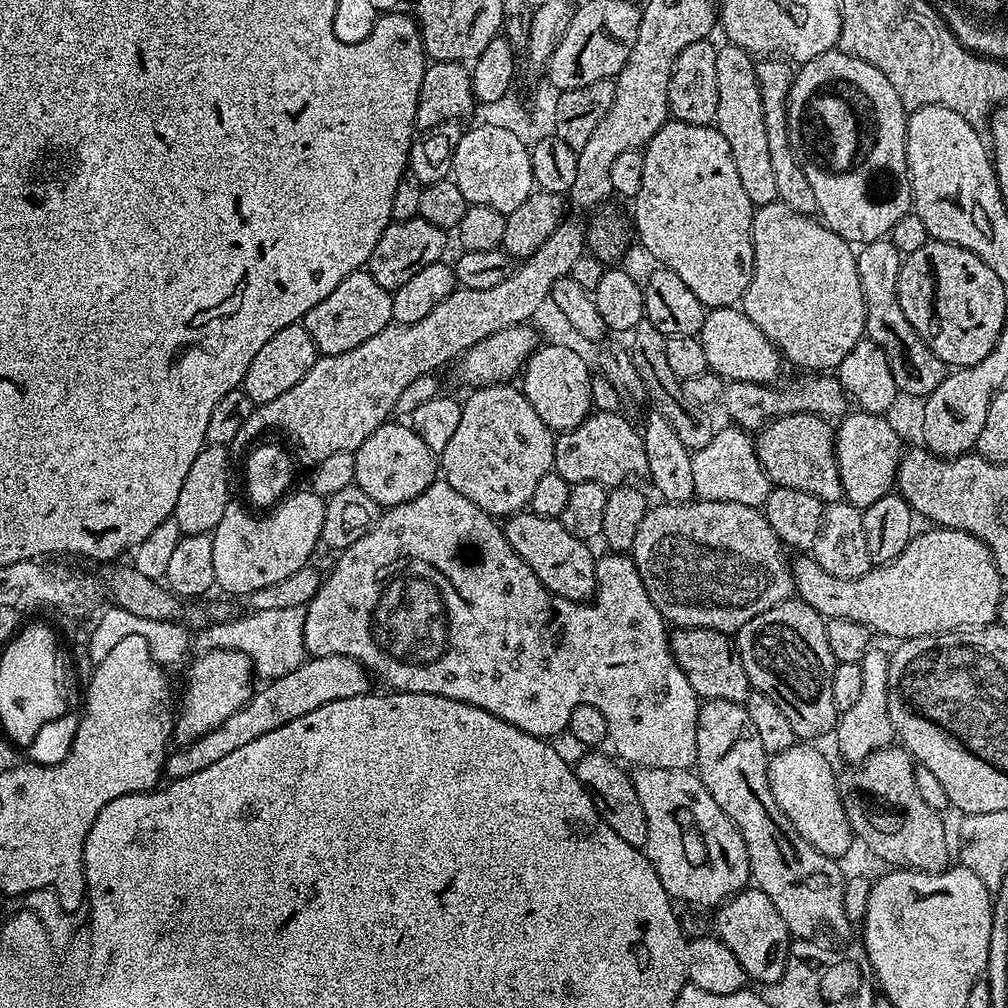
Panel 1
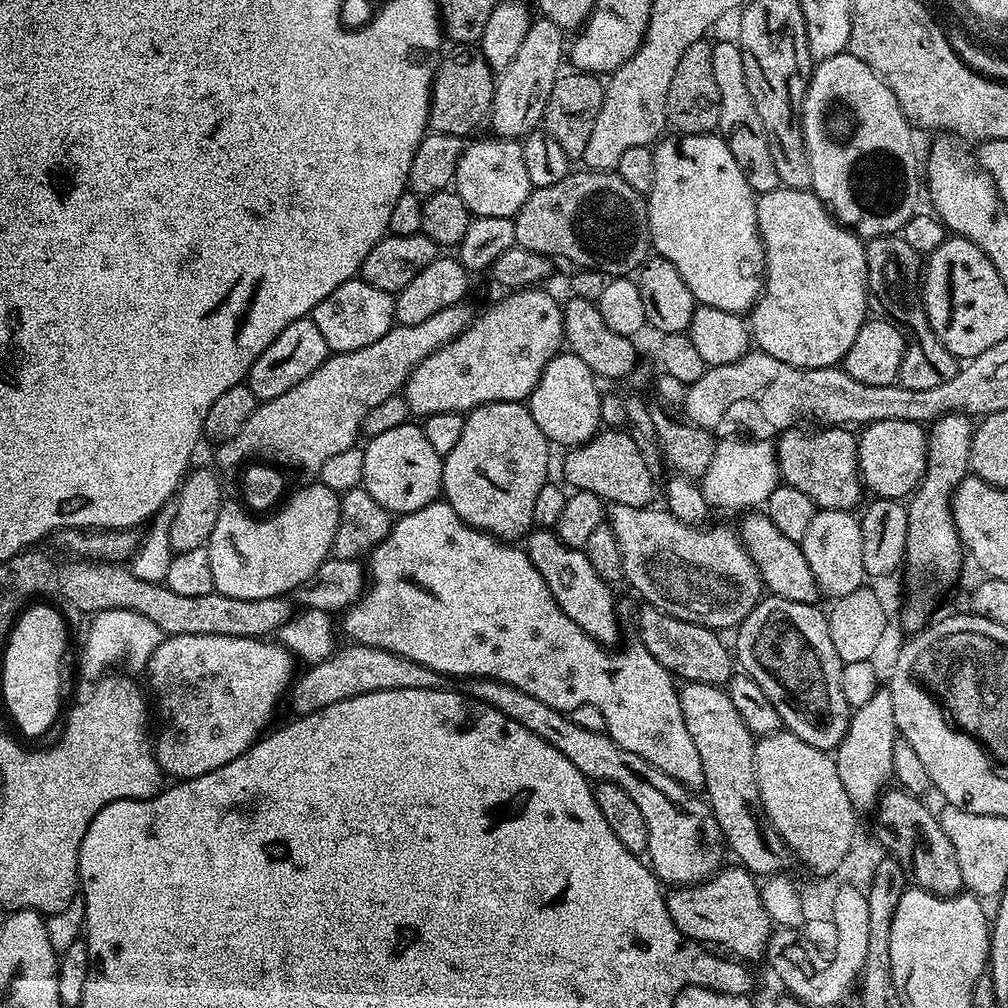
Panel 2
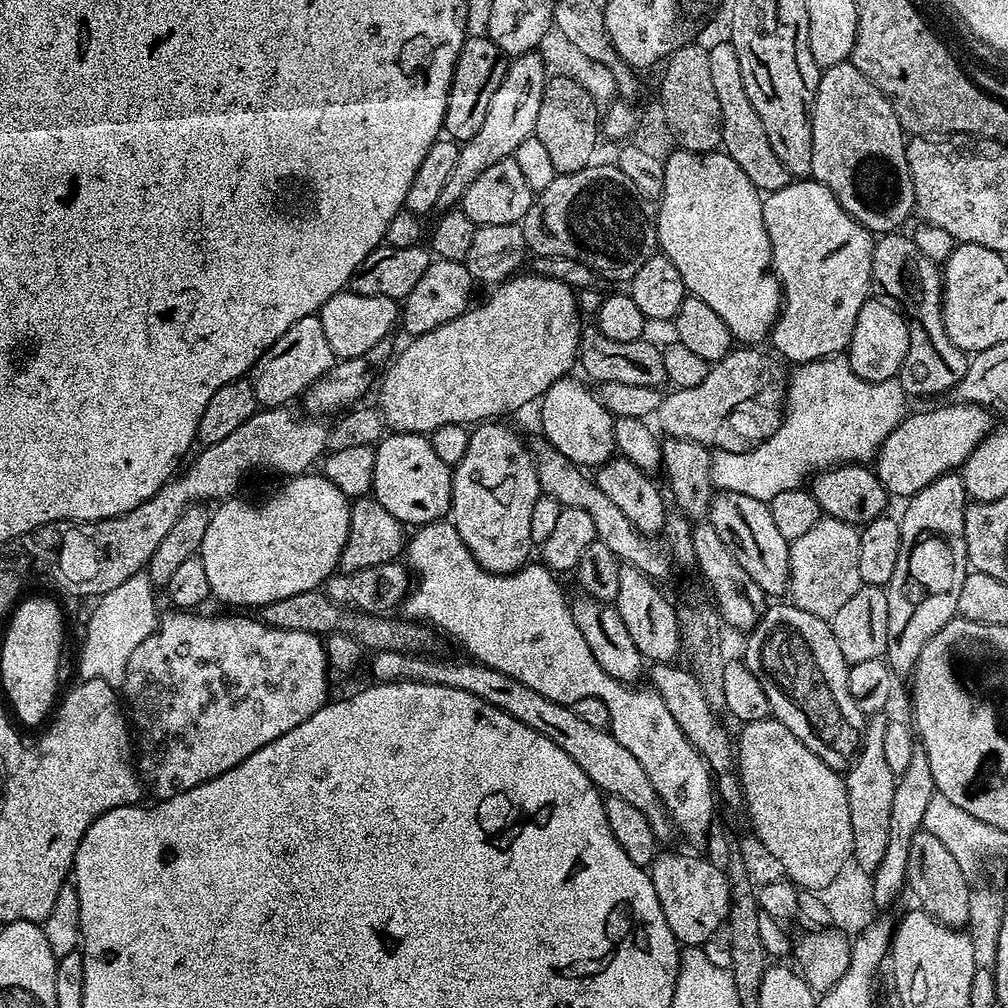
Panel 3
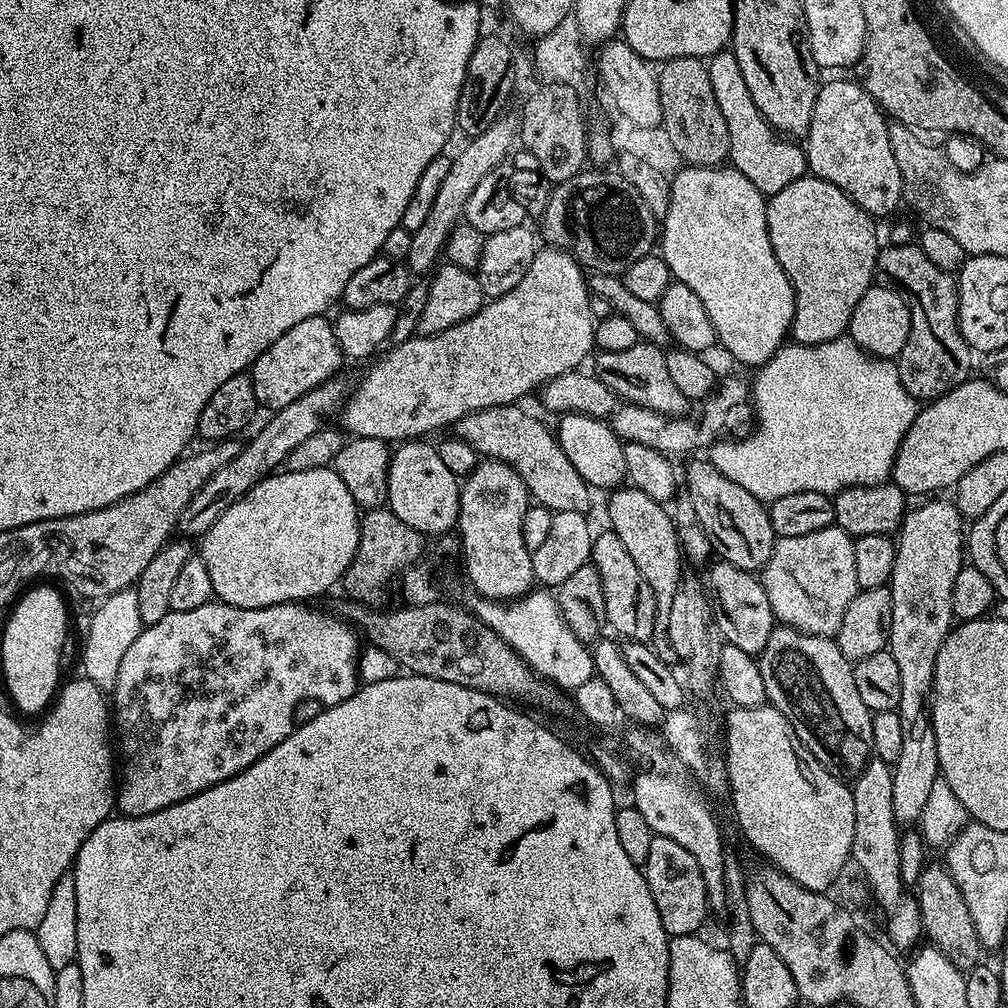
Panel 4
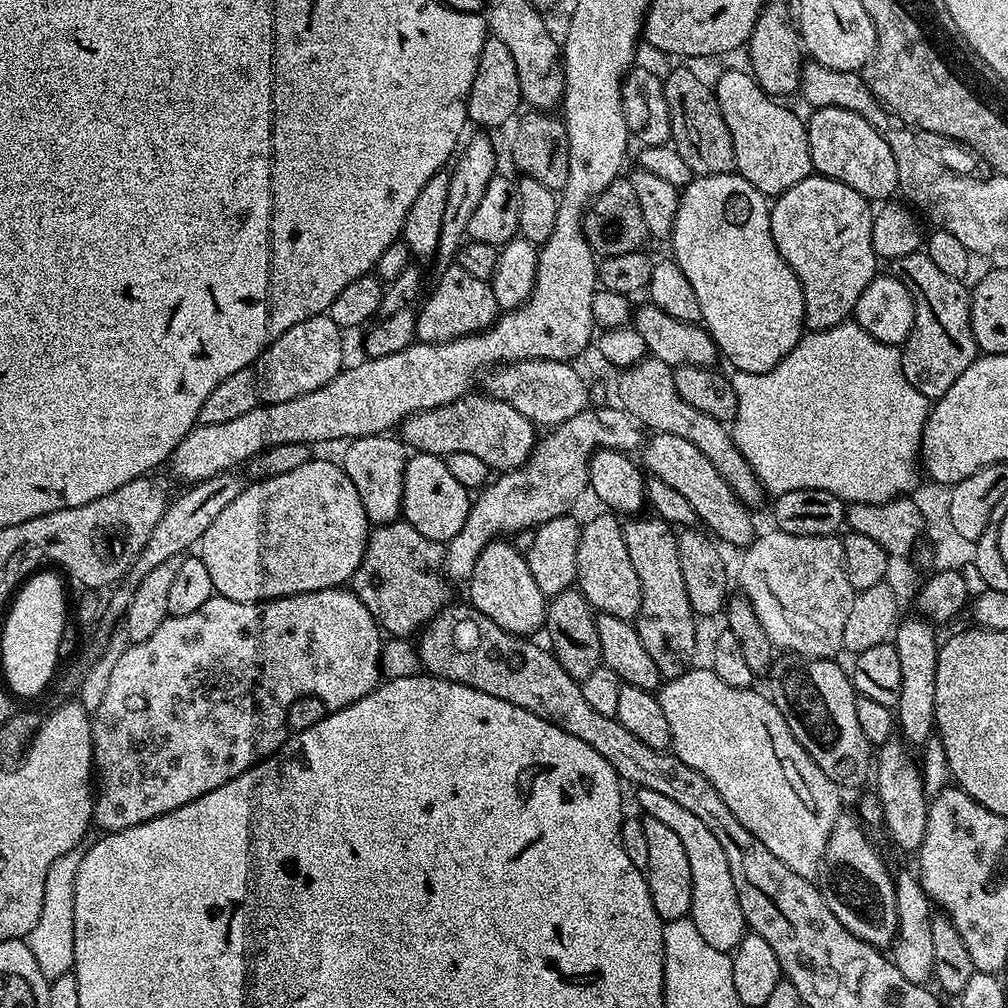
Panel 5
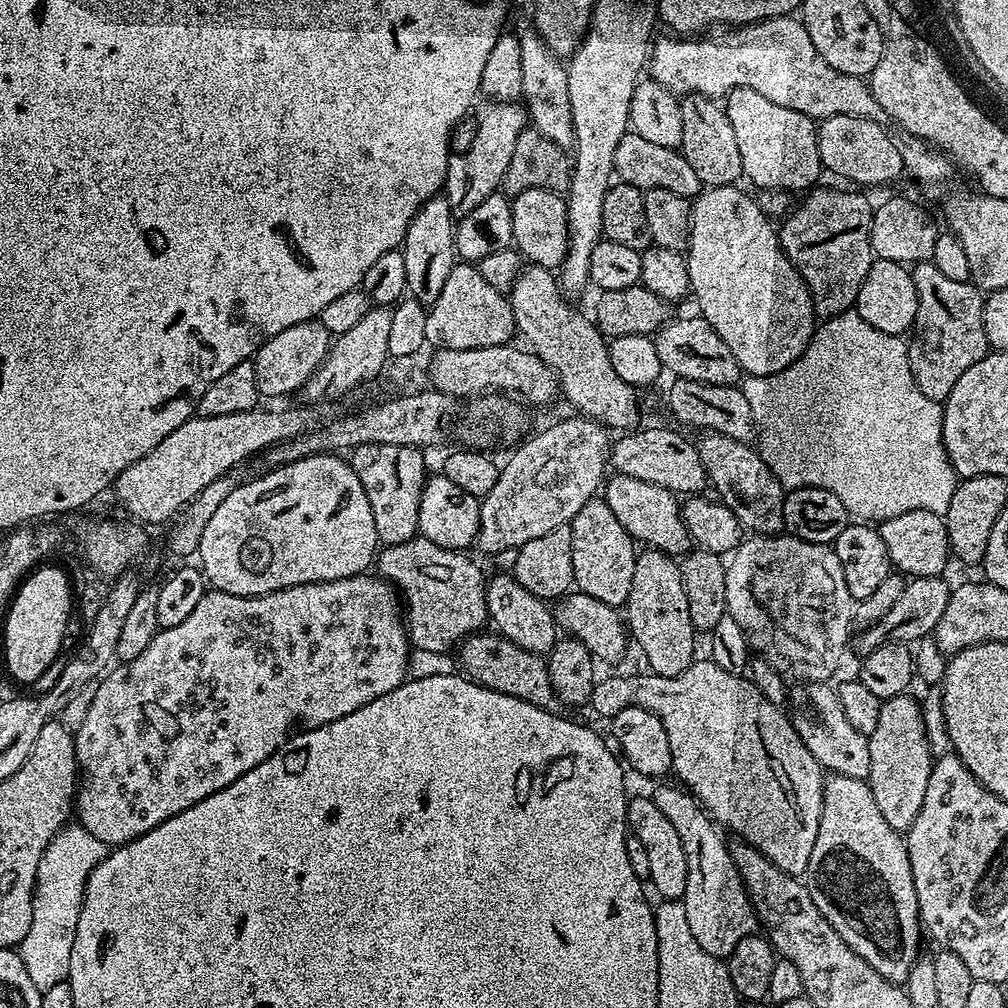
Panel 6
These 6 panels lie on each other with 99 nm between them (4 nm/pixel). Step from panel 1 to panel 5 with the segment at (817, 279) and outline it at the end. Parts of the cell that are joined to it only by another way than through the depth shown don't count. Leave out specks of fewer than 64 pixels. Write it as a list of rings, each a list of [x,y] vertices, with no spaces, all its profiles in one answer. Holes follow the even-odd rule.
[[[819,174],[802,178],[802,182],[790,186],[790,190],[771,201],[770,234],[774,238],[774,246],[778,246],[778,254],[782,254],[802,286],[807,331],[817,332],[845,323],[855,313],[862,290],[866,290],[878,274],[878,257],[871,241],[873,213],[873,205],[858,194],[858,190]]]

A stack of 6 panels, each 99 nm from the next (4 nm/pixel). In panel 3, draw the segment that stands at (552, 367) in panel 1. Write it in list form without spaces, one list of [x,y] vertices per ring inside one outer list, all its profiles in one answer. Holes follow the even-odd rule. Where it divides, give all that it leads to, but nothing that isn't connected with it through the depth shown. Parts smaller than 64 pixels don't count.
[[[571,375],[562,377],[550,390],[546,390],[538,401],[540,407],[540,428],[543,439],[558,450],[570,463],[584,470],[595,470],[616,452],[614,442],[614,418],[602,406],[597,393],[587,388],[583,379],[572,380]]]

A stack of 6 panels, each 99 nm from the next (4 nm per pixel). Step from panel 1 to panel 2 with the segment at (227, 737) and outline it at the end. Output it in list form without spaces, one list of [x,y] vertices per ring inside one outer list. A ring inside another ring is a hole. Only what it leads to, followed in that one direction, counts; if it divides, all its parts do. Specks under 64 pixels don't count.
[[[348,642],[337,647],[330,658],[305,667],[304,673],[297,675],[287,693],[287,703],[292,703],[297,717],[309,716],[326,706],[334,706],[334,702],[342,702],[350,698],[358,698],[362,694],[374,694],[382,690],[426,690],[427,688],[447,689],[449,677],[438,674],[426,666],[418,666],[418,662],[410,662],[410,658],[402,658],[390,650],[382,650],[374,646]]]

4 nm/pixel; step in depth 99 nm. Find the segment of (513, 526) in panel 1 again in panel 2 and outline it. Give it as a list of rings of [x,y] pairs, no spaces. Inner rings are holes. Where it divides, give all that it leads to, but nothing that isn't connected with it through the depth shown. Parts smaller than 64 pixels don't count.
[[[533,530],[526,537],[526,551],[530,562],[534,562],[538,574],[542,574],[550,594],[554,594],[554,602],[558,602],[558,606],[562,610],[562,614],[566,614],[566,618],[574,621],[582,631],[590,634],[590,638],[594,638],[600,644],[616,646],[621,643],[620,616],[616,613],[616,600],[612,597],[613,585],[609,581],[603,580],[598,572],[594,570],[594,566],[590,566],[590,558],[586,558],[583,550],[563,544],[557,538],[555,531]]]

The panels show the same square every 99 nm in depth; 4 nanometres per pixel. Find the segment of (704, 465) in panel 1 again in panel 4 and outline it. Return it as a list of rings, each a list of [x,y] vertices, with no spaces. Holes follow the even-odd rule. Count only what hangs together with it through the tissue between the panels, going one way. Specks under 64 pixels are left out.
[[[847,335],[834,338],[830,342],[821,344],[789,343],[778,349],[765,364],[755,369],[756,377],[750,380],[750,396],[754,401],[754,431],[743,438],[725,438],[709,447],[706,452],[707,459],[712,465],[730,478],[730,482],[738,482],[738,486],[750,490],[754,498],[771,502],[783,498],[786,494],[799,492],[826,492],[835,494],[843,488],[857,488],[858,486],[874,486],[885,483],[891,477],[892,467],[896,462],[896,455],[902,446],[902,440],[910,430],[918,411],[918,401],[915,400],[902,386],[902,378],[898,374],[895,363],[891,359],[872,356],[863,352]]]

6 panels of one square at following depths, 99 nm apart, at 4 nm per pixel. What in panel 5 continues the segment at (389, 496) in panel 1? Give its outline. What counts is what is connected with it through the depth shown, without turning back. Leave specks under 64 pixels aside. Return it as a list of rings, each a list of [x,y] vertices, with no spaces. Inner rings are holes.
[[[425,452],[409,455],[408,465],[404,471],[404,485],[402,486],[402,516],[410,526],[414,526],[414,530],[418,530],[418,534],[426,534],[426,538],[441,542],[452,540],[454,534],[458,534],[458,530],[462,530],[468,517],[469,507],[469,489],[464,488],[462,482],[455,480],[454,474],[450,474],[450,470],[446,470],[443,456],[431,456]]]

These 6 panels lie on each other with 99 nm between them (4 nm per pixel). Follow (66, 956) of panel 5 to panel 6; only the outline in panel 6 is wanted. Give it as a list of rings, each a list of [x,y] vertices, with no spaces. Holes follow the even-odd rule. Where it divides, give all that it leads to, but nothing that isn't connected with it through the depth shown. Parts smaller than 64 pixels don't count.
[[[69,822],[61,828],[60,833],[46,846],[42,854],[42,862],[38,862],[36,885],[32,891],[32,917],[30,931],[18,946],[22,962],[26,966],[26,974],[30,974],[30,982],[38,986],[42,994],[50,990],[50,986],[58,986],[67,981],[70,974],[70,950],[74,950],[74,934],[78,934],[78,918],[82,914],[82,902],[88,876],[107,858],[109,845],[98,842],[90,830],[86,830],[78,822]]]

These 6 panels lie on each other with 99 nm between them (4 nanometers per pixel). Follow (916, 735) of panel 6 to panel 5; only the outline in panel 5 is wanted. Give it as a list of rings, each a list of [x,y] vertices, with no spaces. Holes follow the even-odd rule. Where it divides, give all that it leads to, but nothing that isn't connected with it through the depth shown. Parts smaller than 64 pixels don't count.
[[[893,738],[886,744],[879,745],[874,756],[875,772],[874,794],[880,799],[884,822],[883,831],[888,831],[888,836],[904,852],[919,853],[922,838],[926,838],[926,818],[930,797],[924,792],[921,765],[910,753],[909,745]]]

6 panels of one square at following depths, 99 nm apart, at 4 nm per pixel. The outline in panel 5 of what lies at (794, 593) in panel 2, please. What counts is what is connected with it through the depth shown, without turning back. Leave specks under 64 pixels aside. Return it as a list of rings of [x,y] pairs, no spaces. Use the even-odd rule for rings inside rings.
[[[657,432],[649,437],[638,452],[638,460],[643,471],[649,477],[674,486],[674,490],[678,490],[678,494],[682,494],[682,498],[686,498],[686,502],[694,506],[697,519],[702,524],[704,522],[703,527],[717,541],[725,540],[726,543],[733,544],[737,550],[747,548],[758,532],[755,522],[752,521],[753,513],[747,504],[738,499],[734,490],[726,486],[722,474],[714,470],[714,462],[710,462],[710,458],[706,458],[706,454],[698,450],[698,446],[686,442],[686,438],[678,438],[678,434]]]

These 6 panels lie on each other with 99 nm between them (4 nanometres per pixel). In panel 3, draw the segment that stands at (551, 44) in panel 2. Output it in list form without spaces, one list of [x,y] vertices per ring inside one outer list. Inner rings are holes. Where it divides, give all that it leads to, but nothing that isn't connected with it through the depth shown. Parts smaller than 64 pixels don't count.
[[[539,51],[527,52],[515,57],[509,63],[506,74],[502,78],[502,86],[498,86],[498,91],[490,101],[490,110],[486,110],[482,130],[478,130],[474,138],[460,144],[458,162],[442,194],[438,194],[437,209],[451,210],[457,207],[463,201],[466,190],[470,190],[474,178],[482,174],[482,170],[494,166],[494,162],[512,158],[518,146],[534,135],[538,122],[538,106],[542,106],[545,83],[544,60]]]

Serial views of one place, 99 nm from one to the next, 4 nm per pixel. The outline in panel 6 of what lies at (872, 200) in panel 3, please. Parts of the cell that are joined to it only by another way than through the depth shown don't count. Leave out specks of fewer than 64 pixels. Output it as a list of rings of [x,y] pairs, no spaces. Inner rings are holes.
[[[835,116],[819,121],[816,137],[821,165],[844,180],[853,180],[856,186],[890,183],[904,172],[904,159],[899,143],[888,137],[888,130],[883,124],[857,116]]]

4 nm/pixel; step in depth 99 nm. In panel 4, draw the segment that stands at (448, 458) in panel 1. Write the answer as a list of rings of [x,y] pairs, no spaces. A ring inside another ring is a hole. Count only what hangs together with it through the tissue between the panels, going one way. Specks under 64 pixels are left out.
[[[484,458],[469,476],[463,477],[458,539],[462,545],[464,572],[481,597],[511,602],[533,591],[536,575],[532,551],[522,538],[522,518],[529,507],[526,482],[522,482],[509,464]]]

